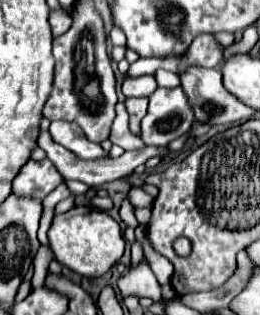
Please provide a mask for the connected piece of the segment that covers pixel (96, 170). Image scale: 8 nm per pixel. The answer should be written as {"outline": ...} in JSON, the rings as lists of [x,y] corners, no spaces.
{"outline":[[[40,130],[36,142],[38,142],[38,146],[46,152],[46,158],[58,168],[58,172],[62,174],[64,180],[80,180],[80,182],[84,182],[84,184],[88,184],[88,186],[102,186],[102,184],[108,184],[108,182],[112,182],[112,180],[118,180],[118,178],[122,178],[122,176],[132,174],[134,168],[142,166],[148,158],[152,158],[152,156],[164,156],[164,150],[162,150],[162,148],[146,146],[146,148],[136,150],[136,152],[124,152],[120,158],[114,158],[114,160],[112,160],[112,158],[82,160],[82,158],[74,158],[74,154],[70,154],[70,150],[66,150],[66,148],[60,146],[60,144],[56,144],[56,142],[50,138],[50,134],[44,132],[44,130]]]}

